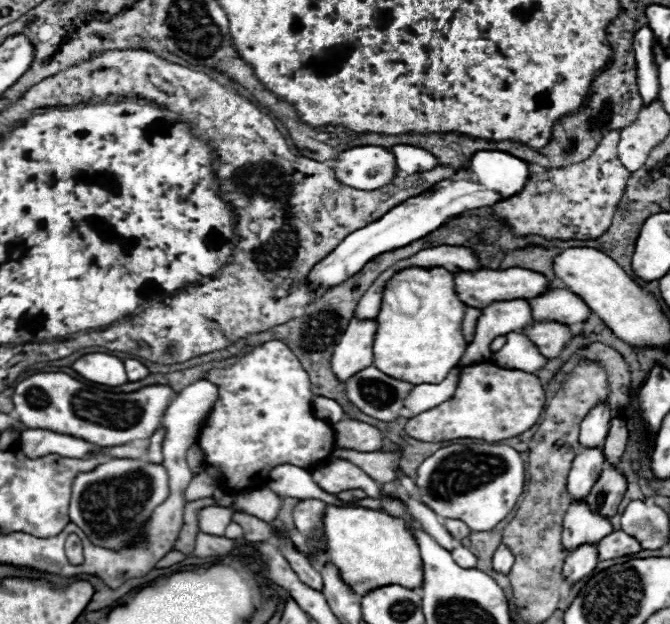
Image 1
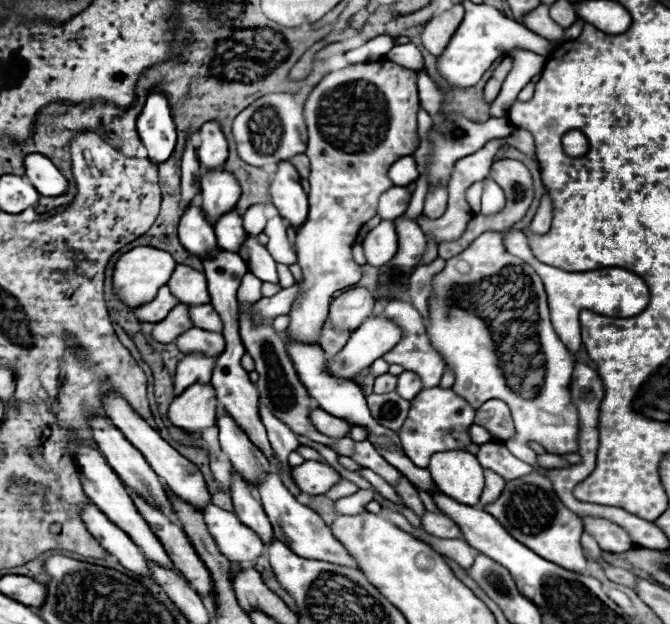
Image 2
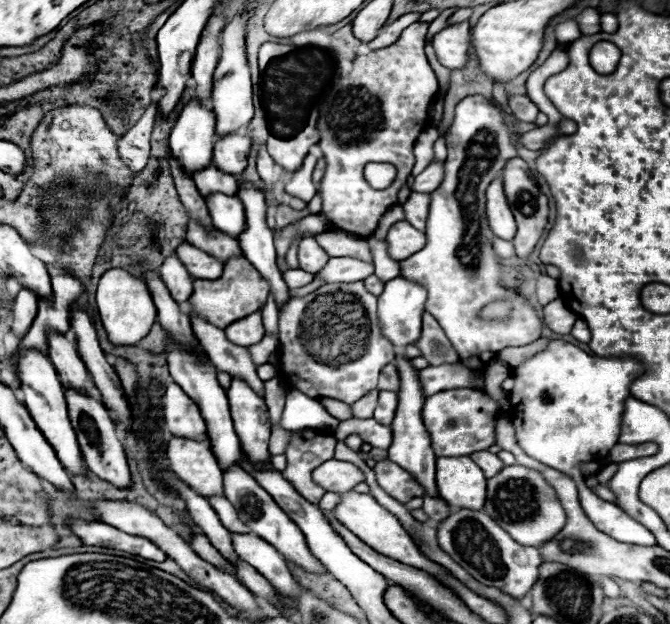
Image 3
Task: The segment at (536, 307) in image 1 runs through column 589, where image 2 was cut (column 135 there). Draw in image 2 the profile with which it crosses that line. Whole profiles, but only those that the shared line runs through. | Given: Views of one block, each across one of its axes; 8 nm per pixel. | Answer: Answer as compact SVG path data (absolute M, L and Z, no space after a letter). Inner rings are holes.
M162 286L150 304L140 304L134 308L134 314L142 322L158 322L168 316L168 312L178 304L178 300L170 294L168 286Z

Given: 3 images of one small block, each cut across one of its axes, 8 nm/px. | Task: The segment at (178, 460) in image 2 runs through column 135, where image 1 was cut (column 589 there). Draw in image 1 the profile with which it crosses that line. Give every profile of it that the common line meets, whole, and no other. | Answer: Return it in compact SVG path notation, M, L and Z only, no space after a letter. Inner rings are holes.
M604 400L604 402L596 404L580 424L580 444L588 446L588 448L592 448L592 446L602 448L606 434L610 430L610 420L612 420L612 416L610 416L608 402Z

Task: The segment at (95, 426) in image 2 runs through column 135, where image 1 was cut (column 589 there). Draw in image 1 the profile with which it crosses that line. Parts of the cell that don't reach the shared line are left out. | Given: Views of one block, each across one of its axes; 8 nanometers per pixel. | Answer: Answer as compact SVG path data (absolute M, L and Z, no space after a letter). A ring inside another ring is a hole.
M582 448L580 454L574 458L574 464L568 474L568 492L574 500L586 498L592 484L598 480L604 468L604 452L602 448Z

